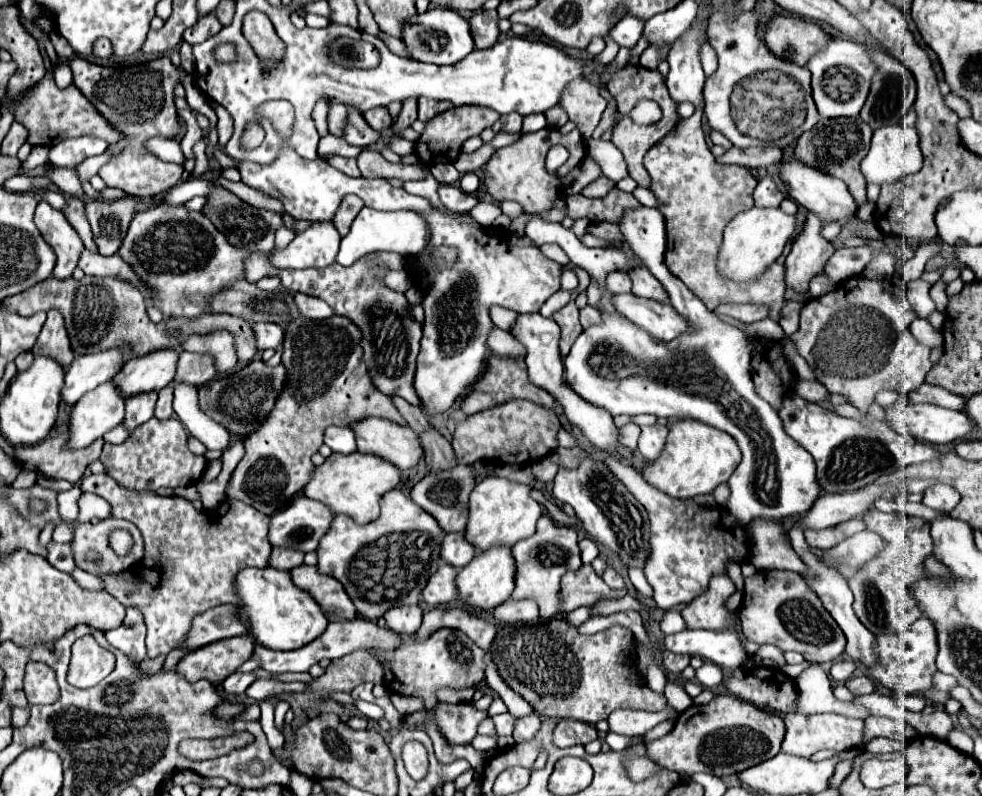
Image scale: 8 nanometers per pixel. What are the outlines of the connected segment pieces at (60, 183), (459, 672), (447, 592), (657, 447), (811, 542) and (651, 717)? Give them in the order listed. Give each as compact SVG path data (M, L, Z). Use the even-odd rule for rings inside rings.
M45 163L45 165L37 165L35 169L23 169L23 167L19 167L17 175L47 177L63 193L75 195L75 197L83 197L83 189L81 189L81 181L79 181L79 175L77 175L77 167L55 167L51 163Z
M437 629L427 639L419 641L413 635L399 635L397 649L371 649L369 653L383 665L383 683L387 691L395 691L405 697L419 697L425 703L425 711L431 711L437 701L437 691L443 687L465 689L473 687L483 679L483 655L485 651L477 647L463 631L459 629ZM399 683L399 687L393 687Z
M447 563L439 567L439 571L435 575L431 575L427 587L423 589L423 599L425 603L429 603L431 607L437 605L447 605L451 601L455 601L459 597L457 593L457 585L455 585L455 577L457 577L455 567L449 567Z
M655 423L651 427L641 427L641 437L639 437L639 445L637 445L639 453L647 461L655 461L665 447L667 433L669 433L669 429L659 425L659 423Z
M851 519L851 521L845 521L837 527L831 527L831 529L821 529L821 531L805 531L805 539L807 539L807 545L809 547L817 547L817 549L831 549L835 545L839 545L843 539L859 533L865 529L865 523L861 519Z
M667 707L663 713L645 713L635 709L615 709L607 723L609 731L621 733L621 735L645 735L649 729L653 729L657 723L665 721L667 717L677 717L677 711Z

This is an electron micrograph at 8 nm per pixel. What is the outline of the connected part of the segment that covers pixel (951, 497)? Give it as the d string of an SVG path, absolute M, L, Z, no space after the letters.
M943 483L929 487L923 495L923 505L943 513L949 513L957 503L959 503L959 493L953 487L947 487Z

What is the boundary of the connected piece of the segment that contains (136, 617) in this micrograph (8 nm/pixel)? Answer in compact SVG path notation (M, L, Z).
M127 607L127 617L123 625L107 631L105 639L109 641L109 645L129 655L131 661L141 663L147 657L147 653L145 653L145 623L139 607Z

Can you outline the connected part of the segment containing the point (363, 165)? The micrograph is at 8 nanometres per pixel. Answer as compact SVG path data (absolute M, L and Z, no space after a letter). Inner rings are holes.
M363 149L361 155L357 157L357 167L363 177L373 179L373 177L385 177L385 179L425 179L427 171L421 169L419 165L403 165L403 163L389 163L385 161L377 151L373 149Z

